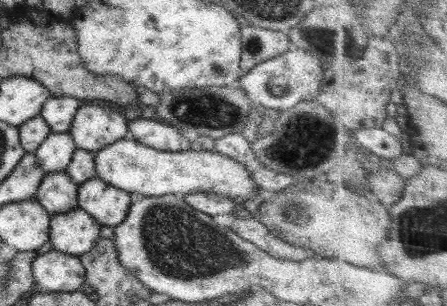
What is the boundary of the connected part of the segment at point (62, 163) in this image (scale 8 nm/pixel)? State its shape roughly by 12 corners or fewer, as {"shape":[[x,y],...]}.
{"shape":[[51,132],[33,152],[44,173],[66,171],[77,149]]}

